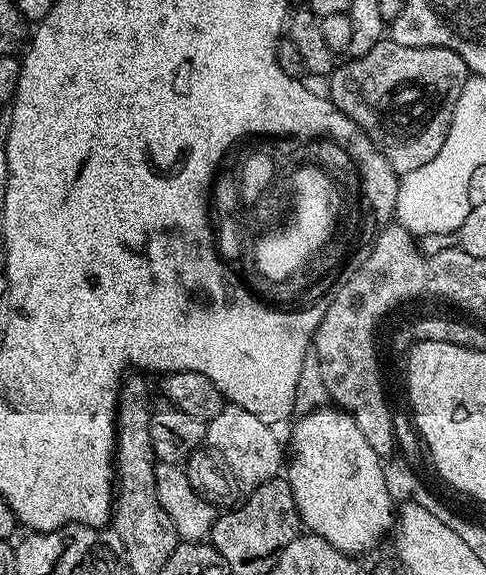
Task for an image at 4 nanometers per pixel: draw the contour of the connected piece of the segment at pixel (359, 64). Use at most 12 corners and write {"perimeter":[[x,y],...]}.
{"perimeter":[[379,41],[331,104],[398,175],[438,155],[466,63]]}

